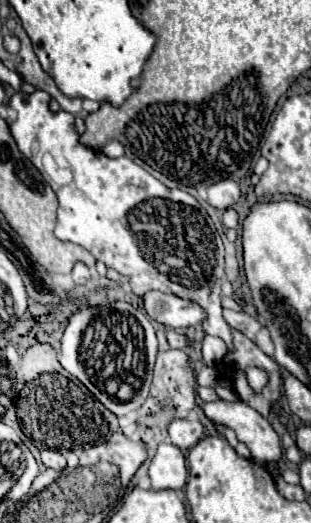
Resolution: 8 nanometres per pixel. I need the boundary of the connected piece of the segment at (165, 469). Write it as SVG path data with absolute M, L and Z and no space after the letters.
M164 442L158 446L158 452L152 458L148 474L154 490L166 490L166 488L182 490L188 478L186 458L178 446Z

